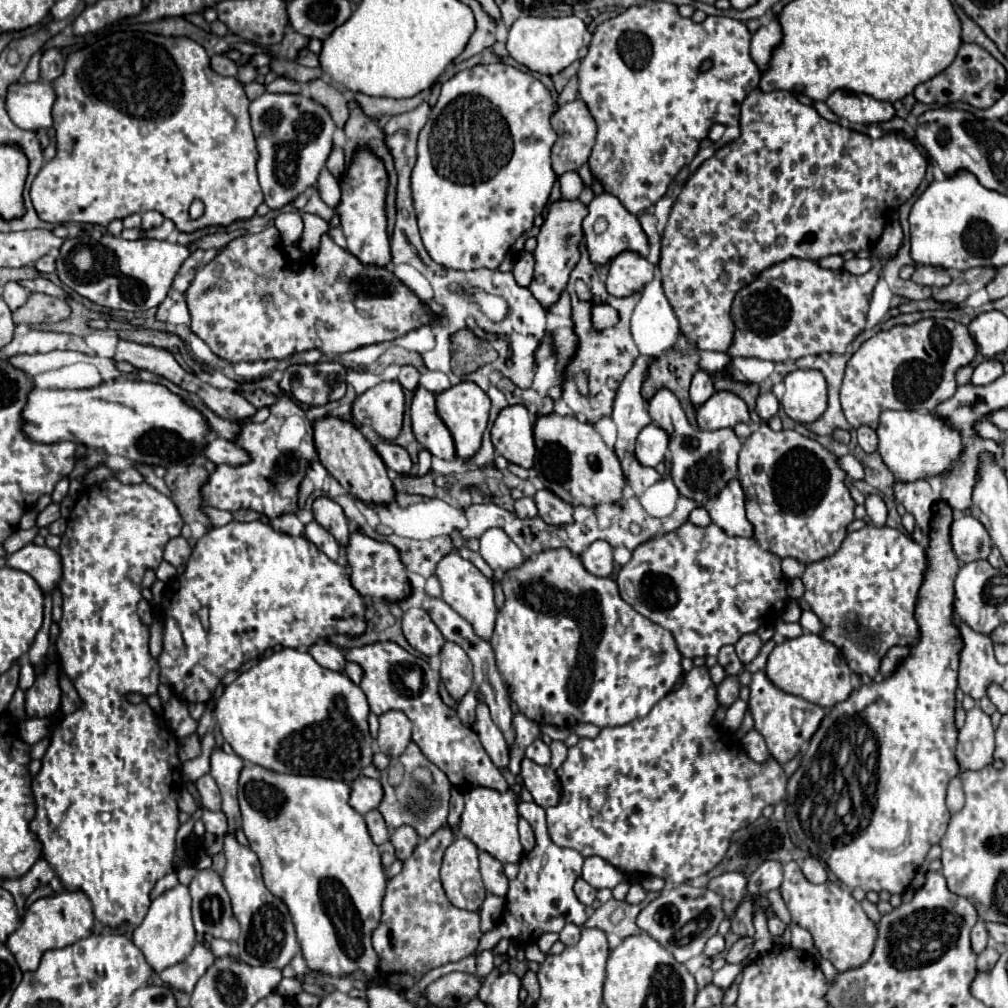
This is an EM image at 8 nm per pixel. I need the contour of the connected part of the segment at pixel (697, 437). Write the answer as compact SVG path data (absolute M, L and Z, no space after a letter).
M659 388L649 400L649 416L657 426L661 426L669 434L669 450L671 450L671 480L677 486L679 494L695 500L699 506L707 502L707 498L715 496L719 490L727 486L731 478L737 476L737 454L741 450L741 440L735 436L731 428L715 430L715 432L699 432L687 422L687 416L677 400L677 396Z

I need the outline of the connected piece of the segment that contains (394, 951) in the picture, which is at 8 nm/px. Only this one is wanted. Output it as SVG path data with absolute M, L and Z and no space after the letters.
M445 824L435 834L419 842L411 858L403 862L401 874L393 876L387 884L381 924L373 932L373 948L379 954L381 976L389 982L411 988L429 970L449 962L459 962L479 948L479 914L455 908L439 880L443 852L453 840L455 832Z

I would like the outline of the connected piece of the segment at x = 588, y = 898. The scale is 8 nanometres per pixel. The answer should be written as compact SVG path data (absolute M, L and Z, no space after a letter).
M579 878L579 880L575 882L575 896L577 896L577 900L583 902L585 906L591 906L593 900L595 900L595 896L597 896L597 890L595 890L593 886L589 886L583 878Z

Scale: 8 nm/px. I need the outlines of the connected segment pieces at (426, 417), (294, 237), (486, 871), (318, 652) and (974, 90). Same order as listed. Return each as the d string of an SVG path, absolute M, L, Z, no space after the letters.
M419 386L411 404L411 422L417 442L433 456L443 460L455 460L455 444L449 428L443 424L435 410L435 394Z
M283 212L275 218L275 228L281 234L281 240L285 246L293 246L299 242L303 234L303 220L299 212Z
M481 852L479 854L479 868L481 868L485 888L495 896L505 896L507 888L509 888L509 880L503 874L503 864L499 860L495 860L491 854Z
M313 644L309 648L309 654L323 666L323 668L329 668L329 670L335 670L335 672L343 672L345 668L345 654L339 646L329 646L327 644Z
M963 44L957 52L957 58L929 82L921 82L913 90L917 102L923 104L945 104L945 102L965 102L977 110L991 108L1005 92L1005 68L981 46L977 44Z

